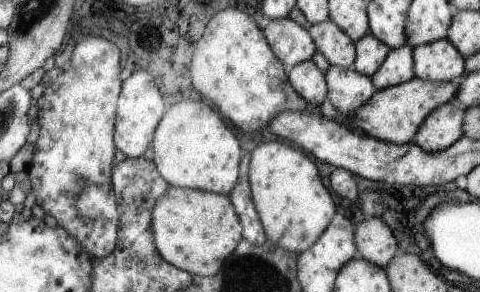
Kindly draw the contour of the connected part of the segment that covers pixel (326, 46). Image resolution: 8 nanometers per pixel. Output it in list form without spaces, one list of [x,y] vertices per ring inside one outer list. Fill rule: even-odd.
[[[332,19],[310,24],[308,29],[316,41],[318,50],[322,52],[330,65],[348,69],[356,62],[356,42]]]

